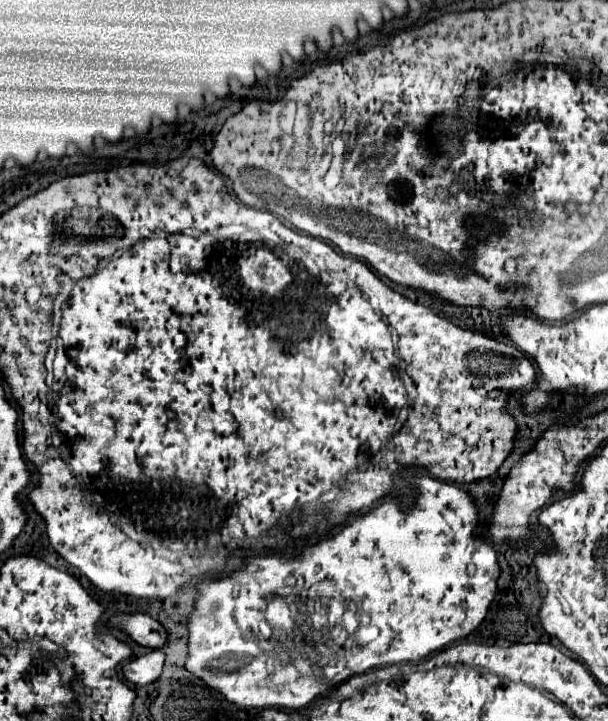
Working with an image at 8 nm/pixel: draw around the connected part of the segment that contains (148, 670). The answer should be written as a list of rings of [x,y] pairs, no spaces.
[[[155,649],[147,655],[135,657],[129,663],[125,663],[123,675],[125,675],[127,681],[131,681],[135,685],[149,685],[161,675],[163,661],[165,661],[165,655],[159,649]]]

